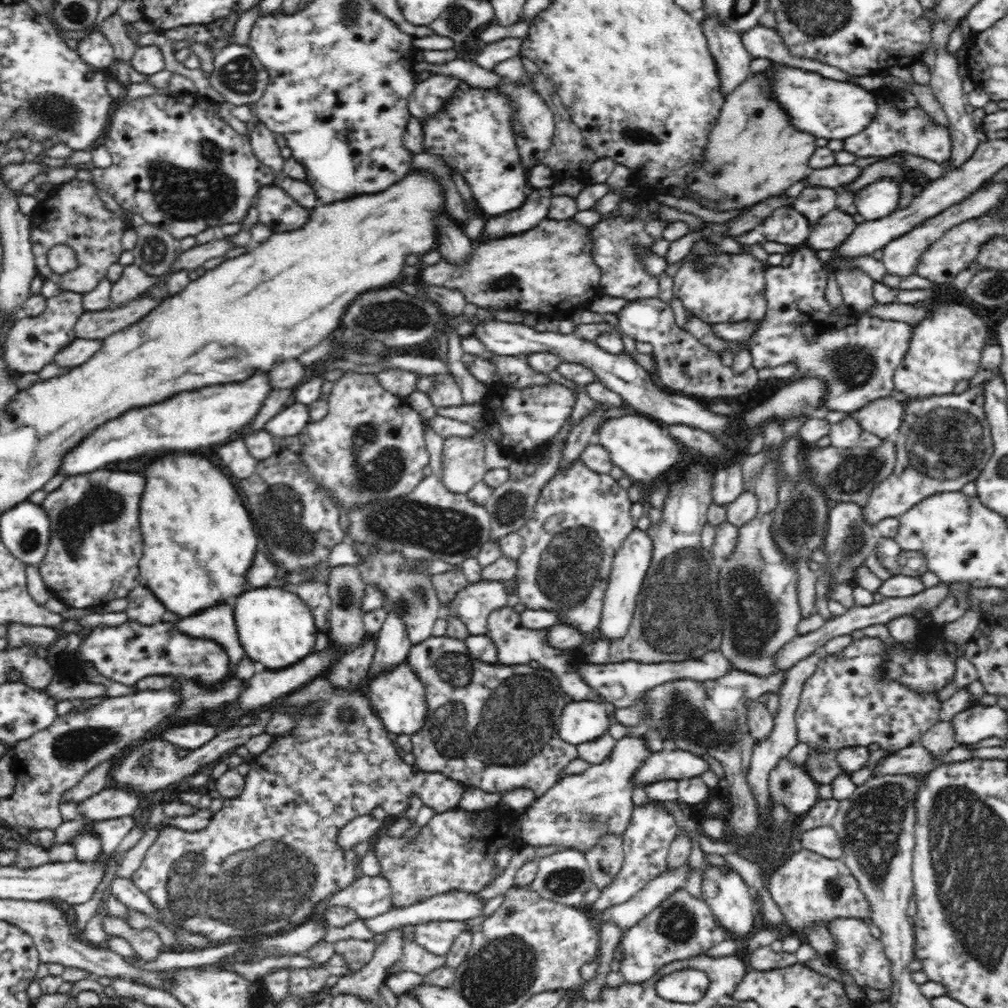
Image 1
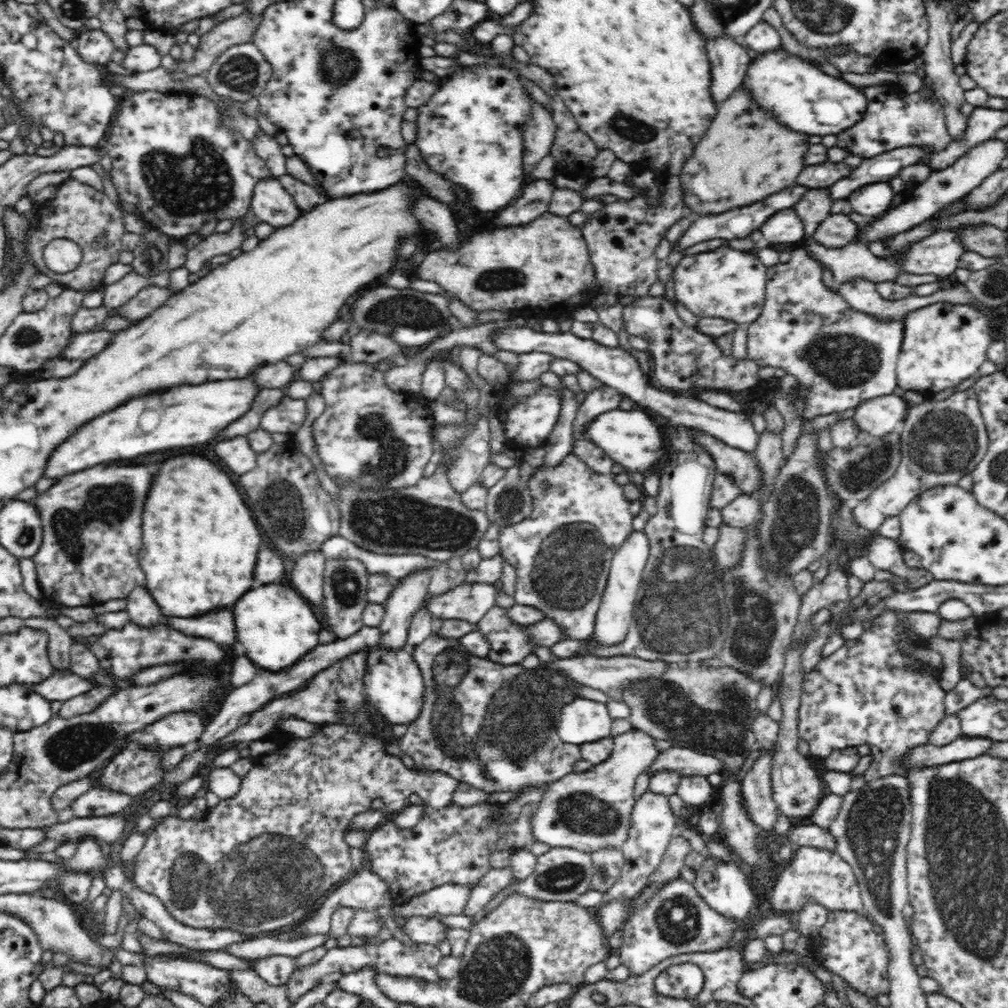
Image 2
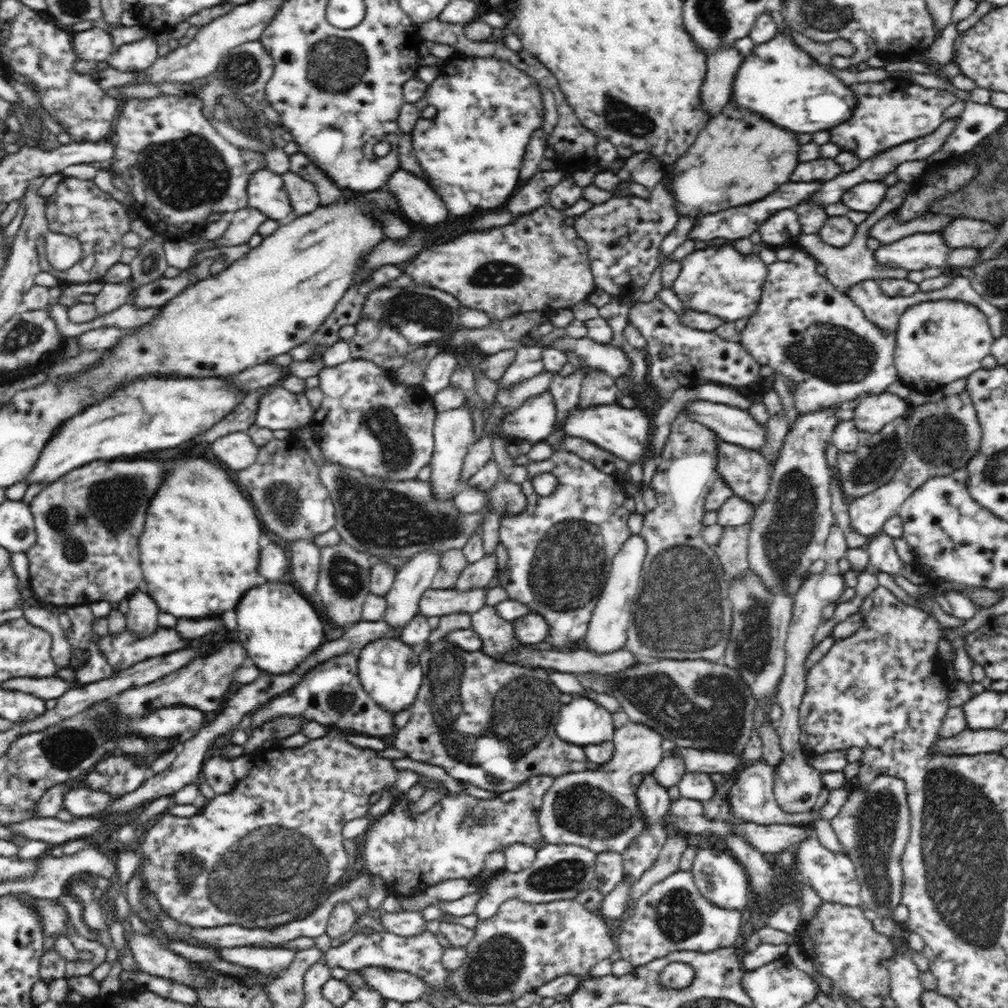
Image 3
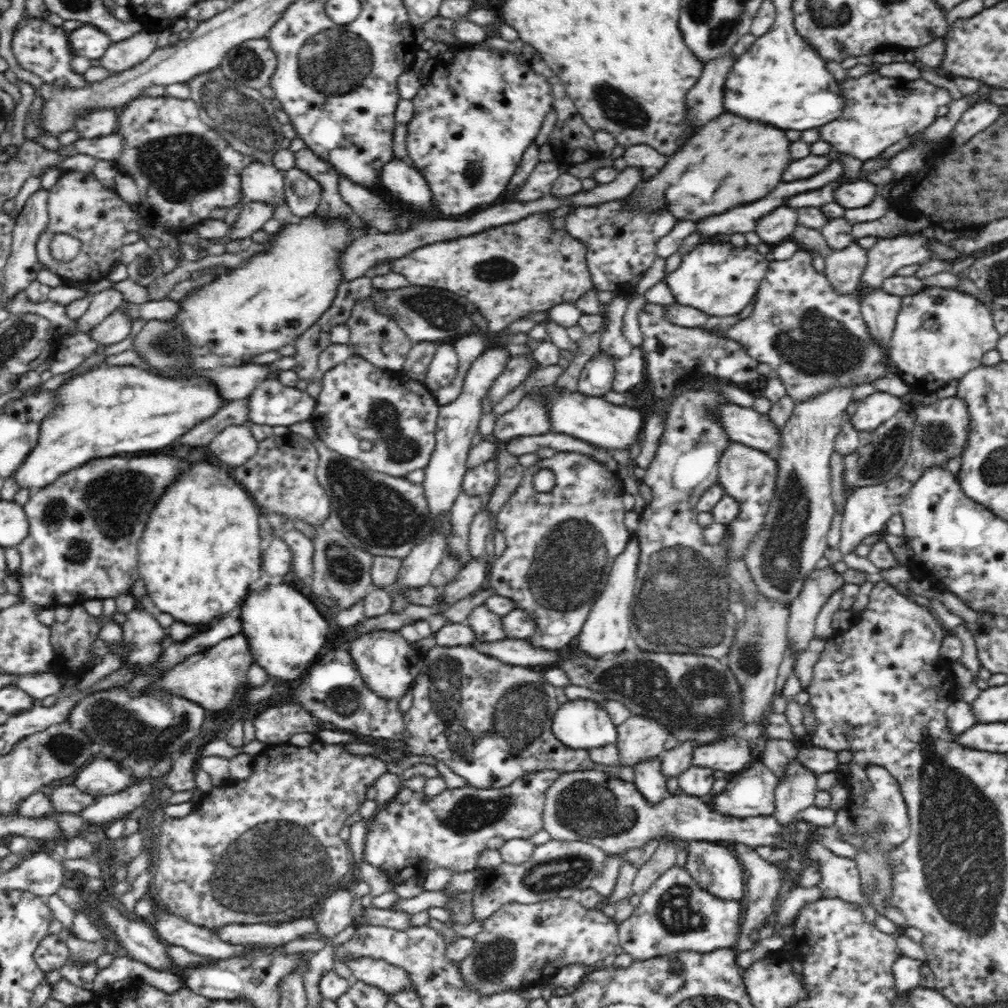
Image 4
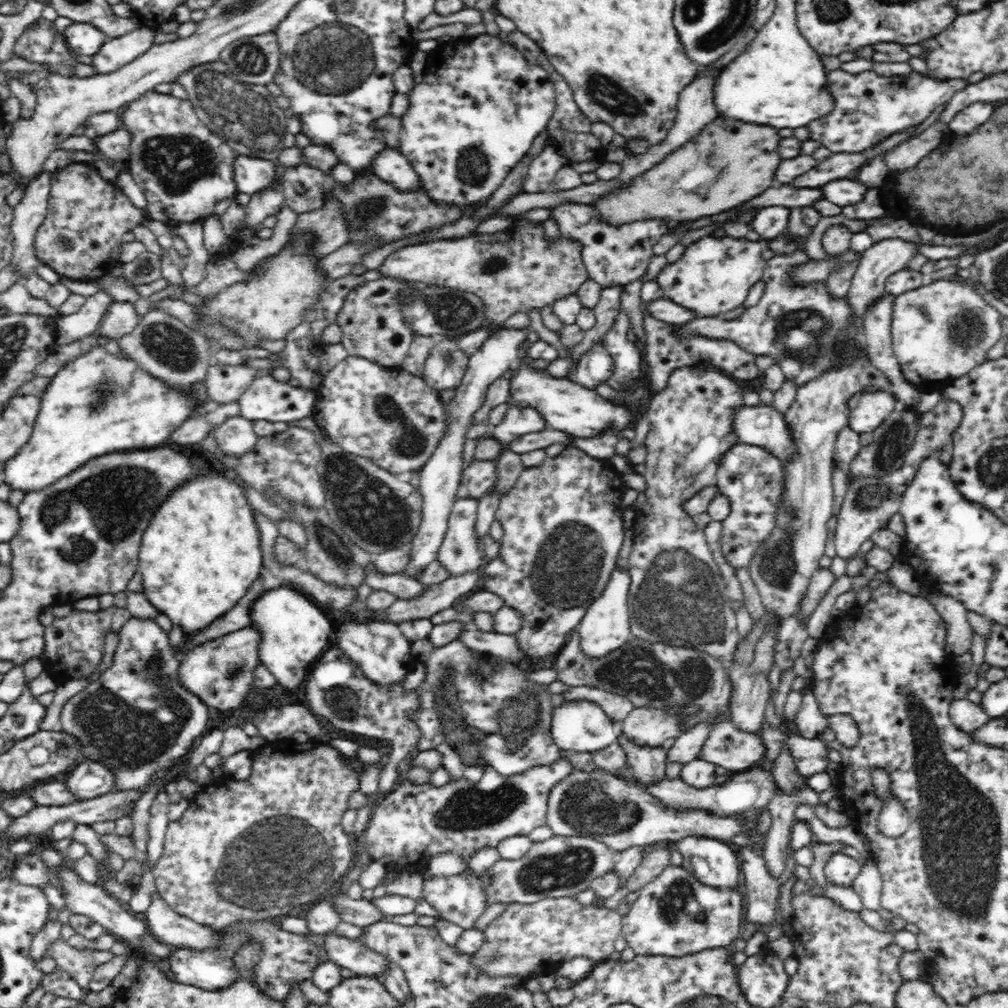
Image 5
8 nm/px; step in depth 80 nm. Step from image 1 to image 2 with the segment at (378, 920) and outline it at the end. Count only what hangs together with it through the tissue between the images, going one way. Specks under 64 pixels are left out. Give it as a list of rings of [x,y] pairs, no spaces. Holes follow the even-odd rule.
[[[442,884],[418,896],[397,903],[392,908],[394,916],[410,918],[410,916],[424,916],[432,918],[434,914],[442,916],[460,916],[464,914],[464,906],[470,898],[471,888],[460,884]]]

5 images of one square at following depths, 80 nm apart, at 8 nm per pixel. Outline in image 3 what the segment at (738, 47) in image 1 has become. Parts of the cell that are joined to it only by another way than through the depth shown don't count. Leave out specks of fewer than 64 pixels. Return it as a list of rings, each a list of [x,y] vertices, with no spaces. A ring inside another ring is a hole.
[[[736,46],[716,49],[707,58],[706,80],[702,86],[702,100],[704,108],[712,114],[720,112],[730,100],[730,86],[734,86],[734,78],[738,73],[738,66],[743,64],[743,54]]]

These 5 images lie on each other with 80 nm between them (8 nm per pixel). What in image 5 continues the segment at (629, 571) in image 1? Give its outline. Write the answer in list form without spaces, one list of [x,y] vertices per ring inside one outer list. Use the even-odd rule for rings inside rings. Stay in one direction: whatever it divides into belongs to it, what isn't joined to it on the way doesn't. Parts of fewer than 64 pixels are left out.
[[[614,569],[604,592],[591,602],[589,610],[582,618],[576,631],[579,633],[580,649],[583,656],[591,660],[605,657],[617,648],[622,647],[632,637],[631,612],[628,606],[628,590],[630,590],[630,573],[627,569]]]

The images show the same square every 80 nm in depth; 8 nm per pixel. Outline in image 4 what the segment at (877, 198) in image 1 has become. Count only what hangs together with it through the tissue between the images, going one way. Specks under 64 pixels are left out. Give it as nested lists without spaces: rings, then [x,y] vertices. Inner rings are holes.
[[[866,179],[850,180],[840,183],[840,188],[835,188],[831,196],[836,203],[846,208],[862,208],[870,204],[878,193],[878,186]]]

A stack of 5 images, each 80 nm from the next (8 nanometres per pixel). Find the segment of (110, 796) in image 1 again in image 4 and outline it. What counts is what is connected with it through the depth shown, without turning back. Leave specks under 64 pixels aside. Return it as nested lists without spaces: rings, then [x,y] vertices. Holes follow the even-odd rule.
[[[56,784],[54,788],[44,787],[46,797],[50,797],[52,805],[57,812],[74,813],[82,812],[82,808],[94,804],[98,797],[79,791],[76,785]]]

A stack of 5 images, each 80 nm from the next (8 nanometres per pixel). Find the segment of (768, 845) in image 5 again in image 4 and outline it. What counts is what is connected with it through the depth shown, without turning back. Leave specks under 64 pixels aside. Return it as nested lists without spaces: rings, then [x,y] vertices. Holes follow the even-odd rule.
[[[792,760],[785,770],[785,775],[777,782],[775,790],[774,818],[784,827],[792,827],[796,821],[795,814],[814,806],[814,798],[818,792],[816,774]]]

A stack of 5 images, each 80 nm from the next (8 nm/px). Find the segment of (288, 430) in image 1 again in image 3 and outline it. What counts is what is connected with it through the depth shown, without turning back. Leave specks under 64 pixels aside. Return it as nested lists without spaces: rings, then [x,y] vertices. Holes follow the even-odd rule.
[[[280,383],[274,384],[274,386],[268,386],[266,388],[266,394],[260,398],[258,402],[258,410],[256,410],[256,422],[255,424],[270,430],[291,430],[300,429],[301,427],[308,425],[314,410],[308,401],[308,398],[304,393],[294,394],[289,390],[286,390]]]

